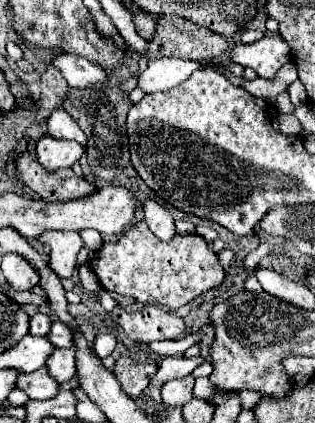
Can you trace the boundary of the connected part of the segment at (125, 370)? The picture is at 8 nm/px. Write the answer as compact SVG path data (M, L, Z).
M121 356L115 364L114 374L124 393L128 393L130 397L138 397L148 387L150 377L156 369L156 363L135 362L129 356Z

